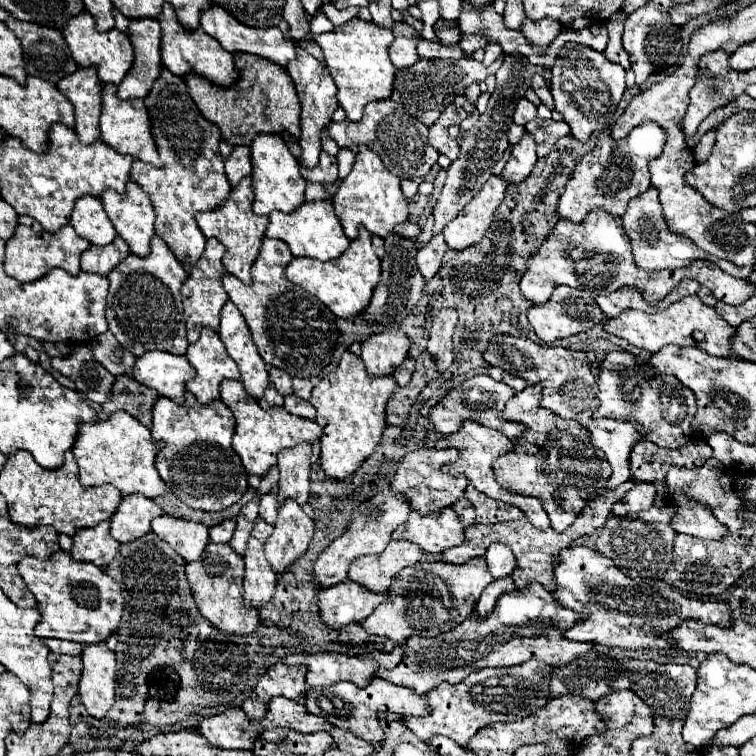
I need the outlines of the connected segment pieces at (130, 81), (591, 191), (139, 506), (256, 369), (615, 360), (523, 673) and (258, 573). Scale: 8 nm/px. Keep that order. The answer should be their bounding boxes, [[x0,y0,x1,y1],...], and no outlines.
[[118,18,160,98],[558,122,666,222],[110,494,162,542],[218,300,270,400],[594,352,696,448],[402,660,552,748],[244,516,276,608]]

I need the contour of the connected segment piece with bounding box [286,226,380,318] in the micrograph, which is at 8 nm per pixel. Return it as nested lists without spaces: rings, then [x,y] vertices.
[[[360,226],[358,238],[350,242],[348,250],[342,256],[330,262],[318,262],[314,258],[292,258],[286,266],[286,276],[290,282],[320,298],[320,302],[324,302],[336,316],[350,318],[368,306],[372,290],[380,280],[380,258],[370,244],[370,232]]]

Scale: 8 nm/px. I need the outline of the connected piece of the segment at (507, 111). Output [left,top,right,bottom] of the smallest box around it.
[434,54,534,232]

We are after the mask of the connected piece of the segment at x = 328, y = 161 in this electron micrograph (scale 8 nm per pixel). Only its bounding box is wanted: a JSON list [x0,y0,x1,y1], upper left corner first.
[300,152,338,184]

